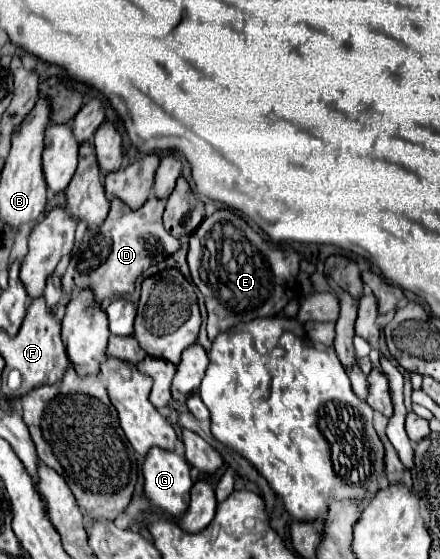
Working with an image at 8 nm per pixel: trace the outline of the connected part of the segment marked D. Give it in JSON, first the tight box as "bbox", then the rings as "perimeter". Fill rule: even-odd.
{"bbox":[62,195,180,303],"perimeter":[[[152,195],[138,211],[130,211],[130,207],[126,207],[120,199],[112,199],[112,207],[104,223],[86,231],[84,241],[78,247],[78,257],[70,261],[62,277],[62,289],[76,293],[90,287],[98,303],[118,293],[132,293],[134,281],[142,275],[142,271],[180,249],[180,241],[168,235],[162,227],[164,205],[164,199]]]}

